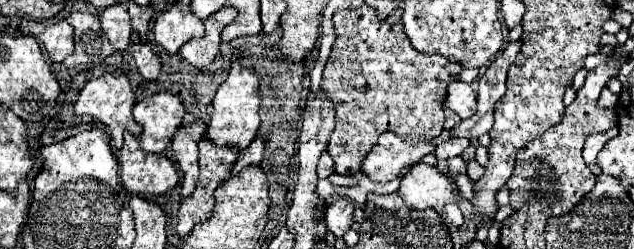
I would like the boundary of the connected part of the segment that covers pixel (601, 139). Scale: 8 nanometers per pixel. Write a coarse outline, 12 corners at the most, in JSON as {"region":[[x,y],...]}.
{"region":[[615,127],[590,135],[582,156],[586,164],[596,163],[603,146],[617,136]]}

